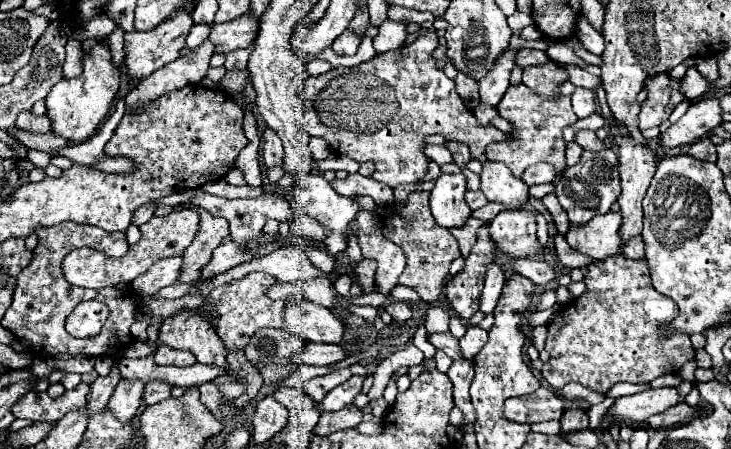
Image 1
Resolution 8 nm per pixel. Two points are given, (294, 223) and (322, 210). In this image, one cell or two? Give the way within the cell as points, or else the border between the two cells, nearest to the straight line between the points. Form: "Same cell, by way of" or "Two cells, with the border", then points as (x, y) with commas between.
Two cells, with the border (297, 212), (309, 214), (309, 216), (316, 218), (321, 224), (324, 224), (328, 228), (327, 239), (322, 244)

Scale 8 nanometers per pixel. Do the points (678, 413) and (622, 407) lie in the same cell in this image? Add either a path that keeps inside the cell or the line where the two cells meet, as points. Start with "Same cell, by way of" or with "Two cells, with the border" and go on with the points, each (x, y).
Two cells, with the border (645, 426), (646, 421), (651, 416), (665, 412), (665, 410), (672, 408), (675, 404), (680, 403), (681, 400)

